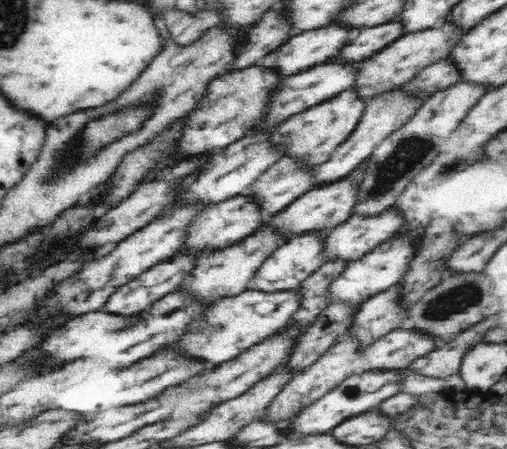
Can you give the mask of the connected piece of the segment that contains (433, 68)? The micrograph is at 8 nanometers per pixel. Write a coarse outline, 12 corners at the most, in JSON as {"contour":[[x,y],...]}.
{"contour":[[446,57],[427,65],[395,89],[427,98],[453,84],[481,86],[458,76]]}

